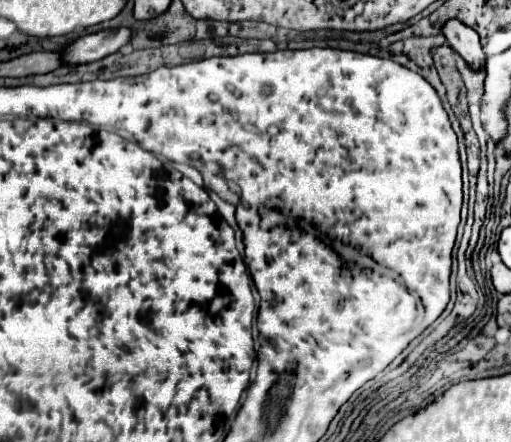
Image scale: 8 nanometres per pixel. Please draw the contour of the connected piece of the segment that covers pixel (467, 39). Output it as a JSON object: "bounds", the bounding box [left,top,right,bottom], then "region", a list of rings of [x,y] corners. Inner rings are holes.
{"bounds":[442,19,484,69],"region":[[[448,19],[442,27],[442,35],[450,43],[450,47],[468,61],[470,67],[474,67],[474,69],[480,67],[480,63],[476,63],[476,59],[482,59],[484,53],[482,53],[480,37],[472,27],[464,25],[458,19]]]}

